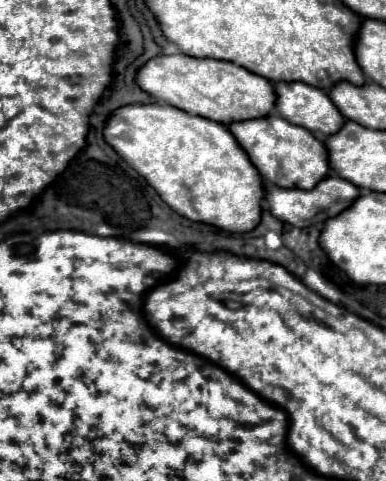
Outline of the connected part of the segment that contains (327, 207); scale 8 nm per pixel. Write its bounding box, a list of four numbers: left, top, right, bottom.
[263,173,359,227]

